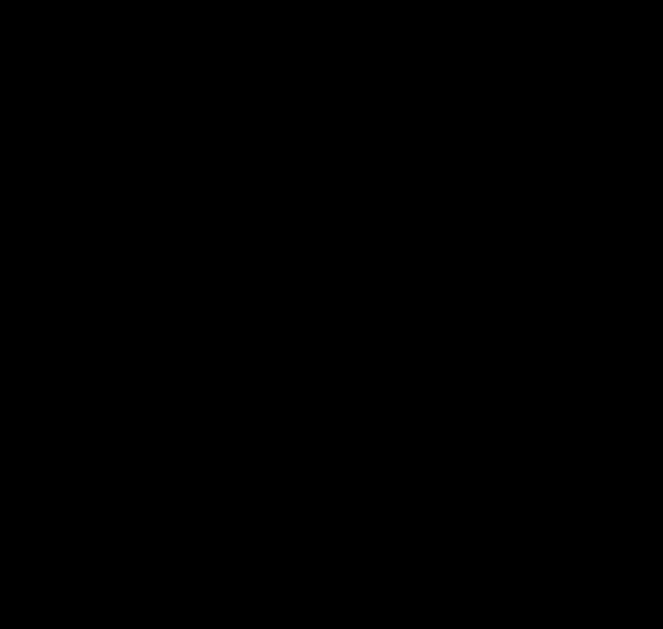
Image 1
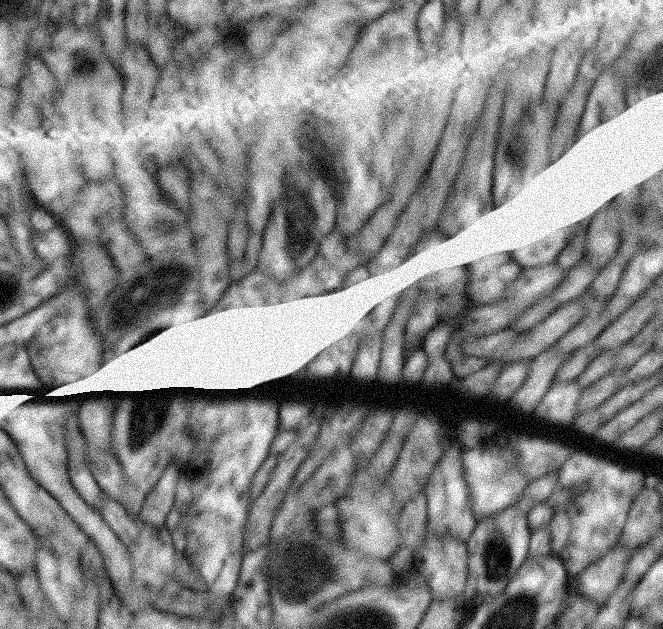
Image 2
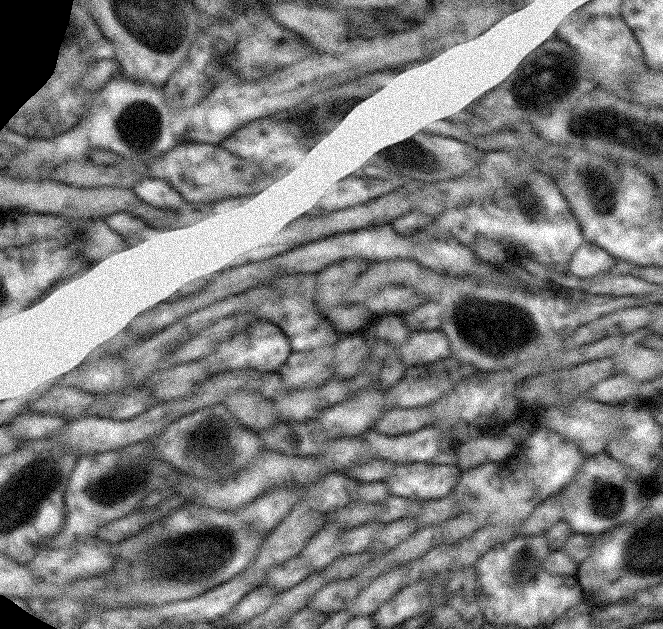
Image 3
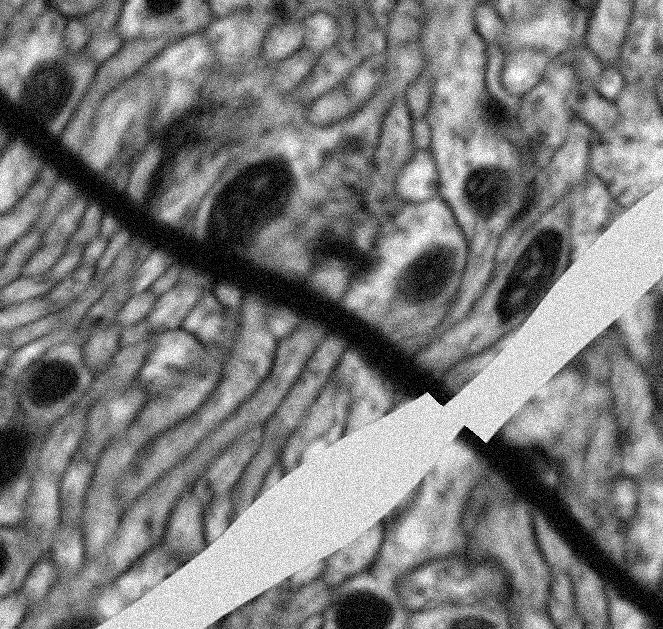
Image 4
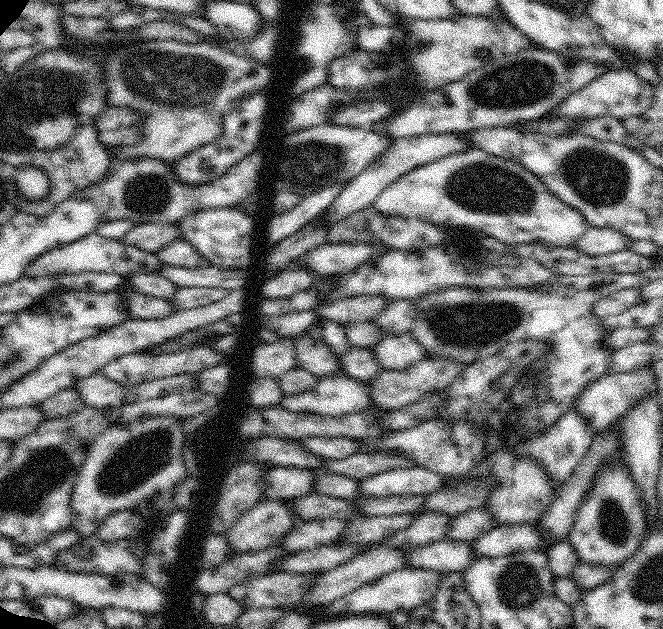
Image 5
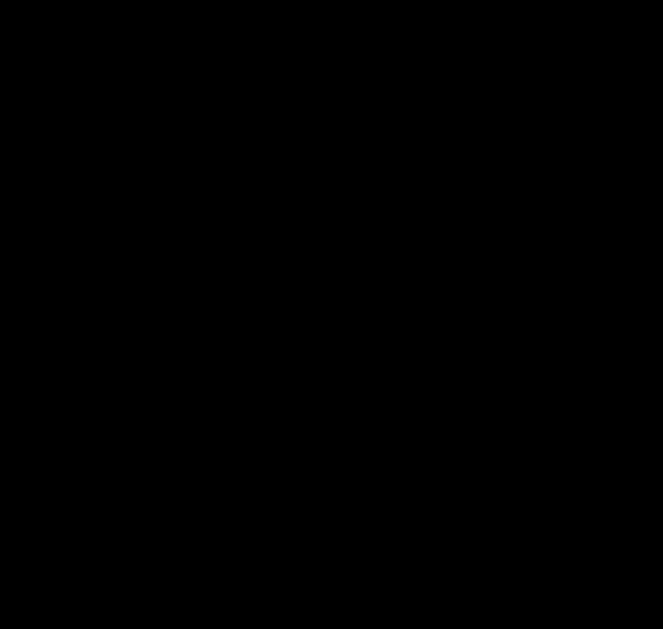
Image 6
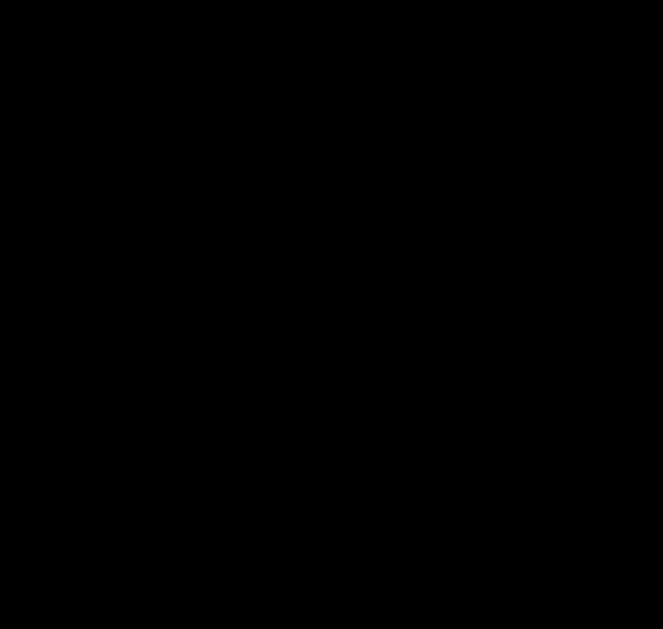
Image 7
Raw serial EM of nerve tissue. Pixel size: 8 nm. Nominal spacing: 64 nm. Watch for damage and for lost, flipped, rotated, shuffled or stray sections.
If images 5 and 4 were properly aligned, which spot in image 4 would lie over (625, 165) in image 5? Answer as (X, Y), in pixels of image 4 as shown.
(506, 166)

